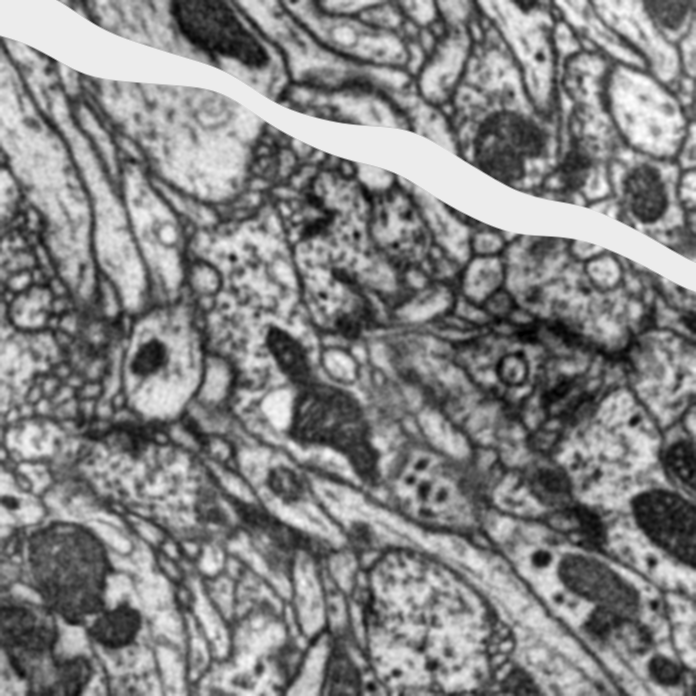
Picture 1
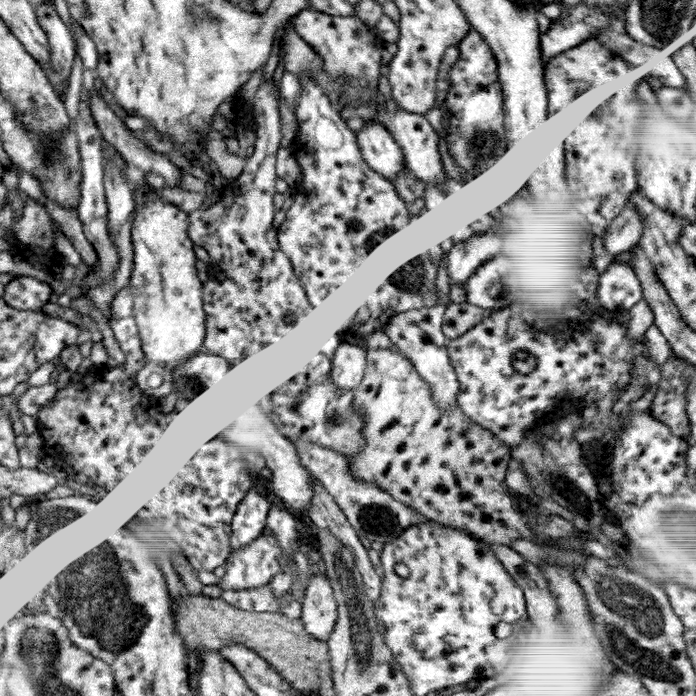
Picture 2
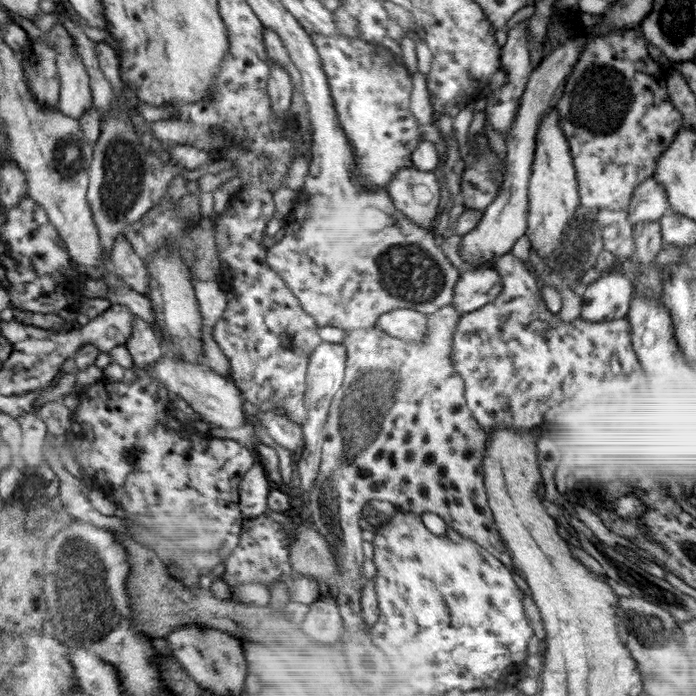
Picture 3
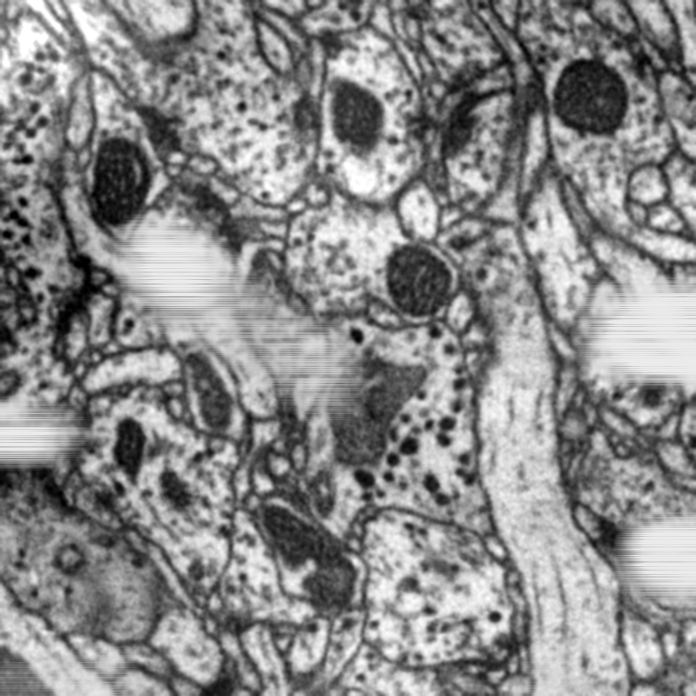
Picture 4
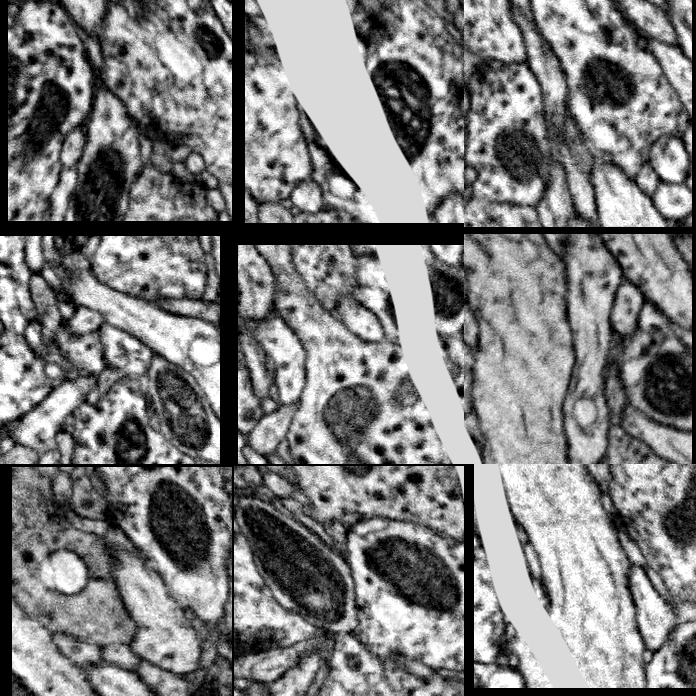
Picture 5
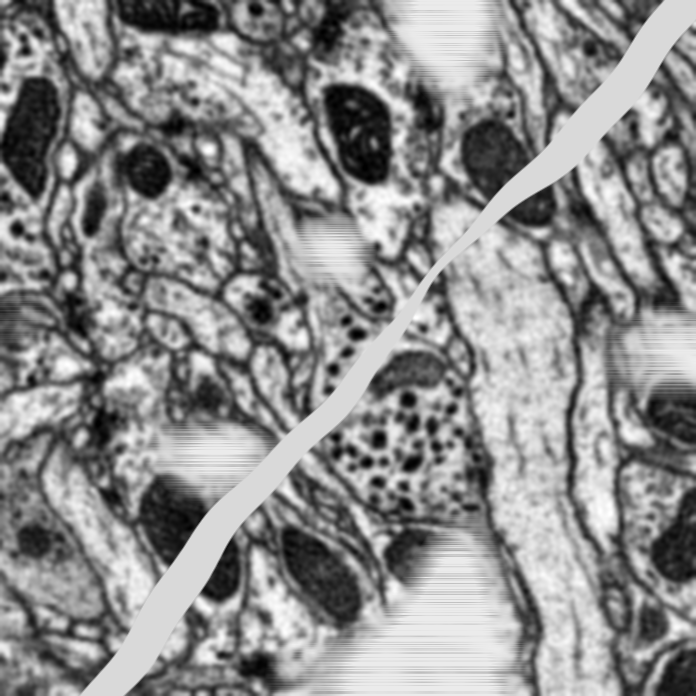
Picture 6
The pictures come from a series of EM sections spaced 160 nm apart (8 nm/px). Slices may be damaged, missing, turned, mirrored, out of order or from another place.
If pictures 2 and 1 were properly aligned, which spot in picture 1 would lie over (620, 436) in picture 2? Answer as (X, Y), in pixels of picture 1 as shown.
(608, 435)

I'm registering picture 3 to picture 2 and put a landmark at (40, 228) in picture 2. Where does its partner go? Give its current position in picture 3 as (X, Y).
(40, 246)

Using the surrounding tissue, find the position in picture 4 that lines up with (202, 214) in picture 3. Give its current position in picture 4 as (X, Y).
(212, 209)

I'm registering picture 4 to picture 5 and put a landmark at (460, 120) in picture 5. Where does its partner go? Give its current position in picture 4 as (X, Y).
(423, 140)

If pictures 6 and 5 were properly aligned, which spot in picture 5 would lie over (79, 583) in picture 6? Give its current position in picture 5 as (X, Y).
(84, 602)

